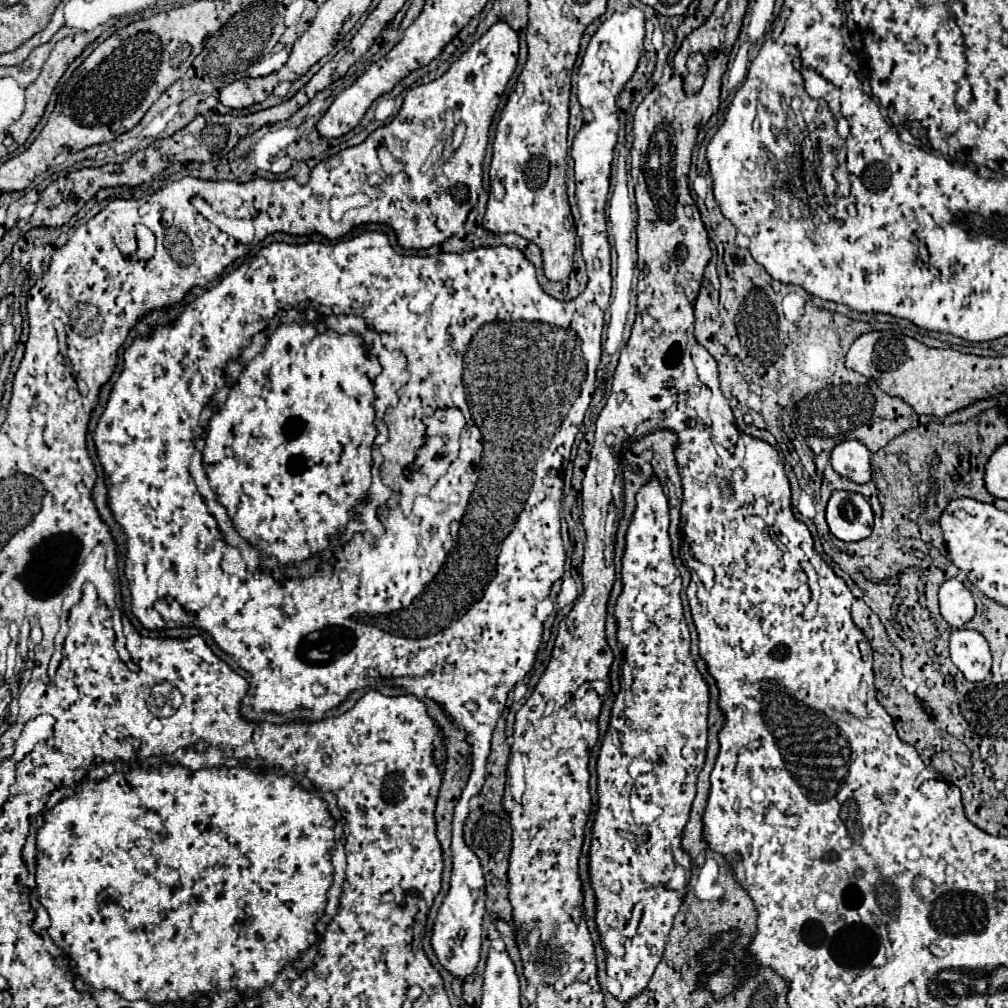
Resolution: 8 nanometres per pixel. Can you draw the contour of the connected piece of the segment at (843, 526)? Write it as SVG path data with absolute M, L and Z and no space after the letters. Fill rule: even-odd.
M836 490L826 506L826 520L830 532L844 542L858 542L872 532L872 508L856 492Z

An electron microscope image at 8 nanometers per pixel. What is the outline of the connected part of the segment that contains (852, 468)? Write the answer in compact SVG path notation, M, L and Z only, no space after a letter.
M858 440L840 442L832 450L832 468L844 478L856 484L864 484L872 476L870 450Z

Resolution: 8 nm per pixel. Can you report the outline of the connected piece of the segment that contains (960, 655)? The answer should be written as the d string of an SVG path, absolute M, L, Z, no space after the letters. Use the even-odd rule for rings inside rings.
M954 630L950 636L950 656L956 668L970 682L982 682L992 668L988 642L974 630Z

